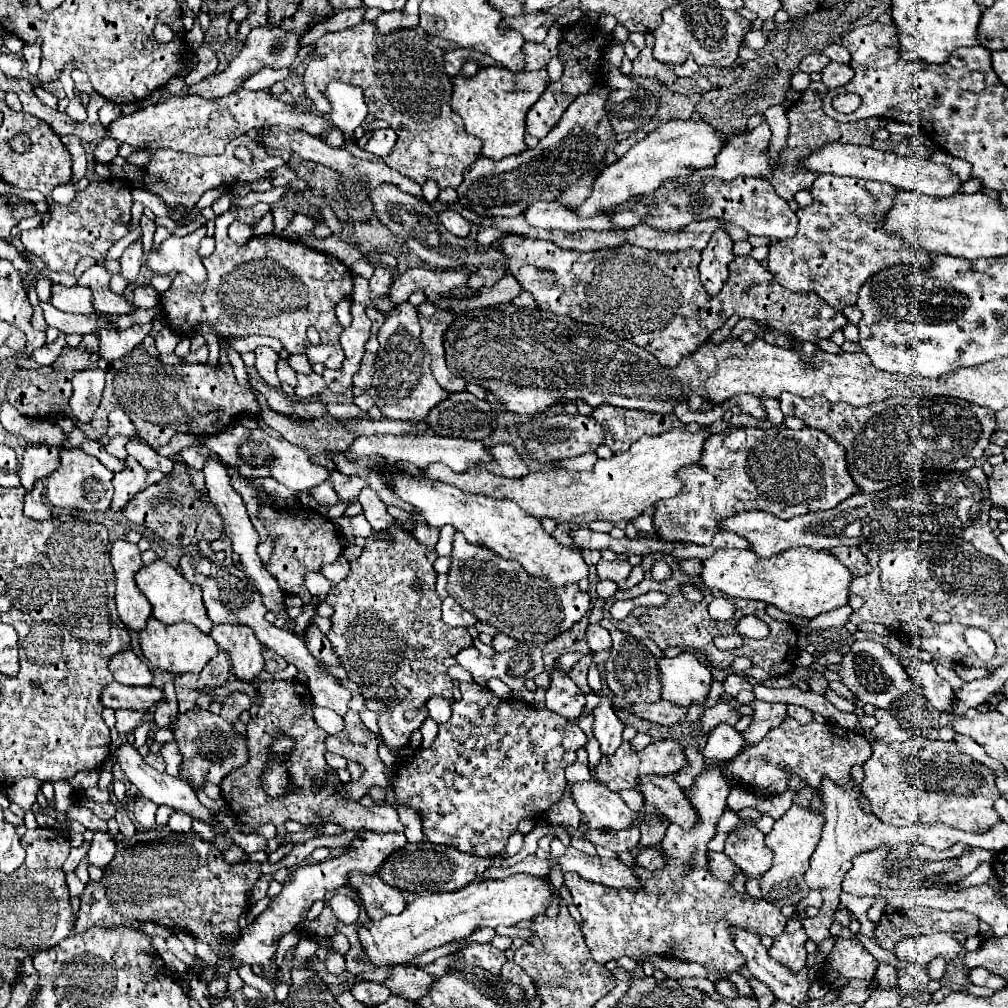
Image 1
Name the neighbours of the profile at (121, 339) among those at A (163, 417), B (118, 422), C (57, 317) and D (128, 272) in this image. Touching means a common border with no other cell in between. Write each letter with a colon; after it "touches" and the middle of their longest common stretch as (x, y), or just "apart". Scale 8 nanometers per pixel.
A: touches (120, 357)
B: apart
C: touches (107, 328)
D: apart

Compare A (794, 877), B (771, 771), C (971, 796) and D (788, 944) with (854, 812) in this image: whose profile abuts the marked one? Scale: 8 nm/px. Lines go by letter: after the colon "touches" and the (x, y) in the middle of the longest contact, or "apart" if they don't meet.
A: touches (814, 849)
B: touches (832, 780)
C: touches (877, 816)
D: touches (803, 928)

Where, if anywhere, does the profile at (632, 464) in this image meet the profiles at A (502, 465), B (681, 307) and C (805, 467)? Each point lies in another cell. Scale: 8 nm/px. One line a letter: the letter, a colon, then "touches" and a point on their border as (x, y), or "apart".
A: touches (503, 474)
B: apart
C: touches (683, 468)

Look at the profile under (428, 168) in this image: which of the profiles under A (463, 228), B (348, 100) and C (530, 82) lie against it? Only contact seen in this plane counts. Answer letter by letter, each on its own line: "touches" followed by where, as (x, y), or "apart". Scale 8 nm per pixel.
A: apart
B: touches (347, 83)
C: touches (463, 120)

